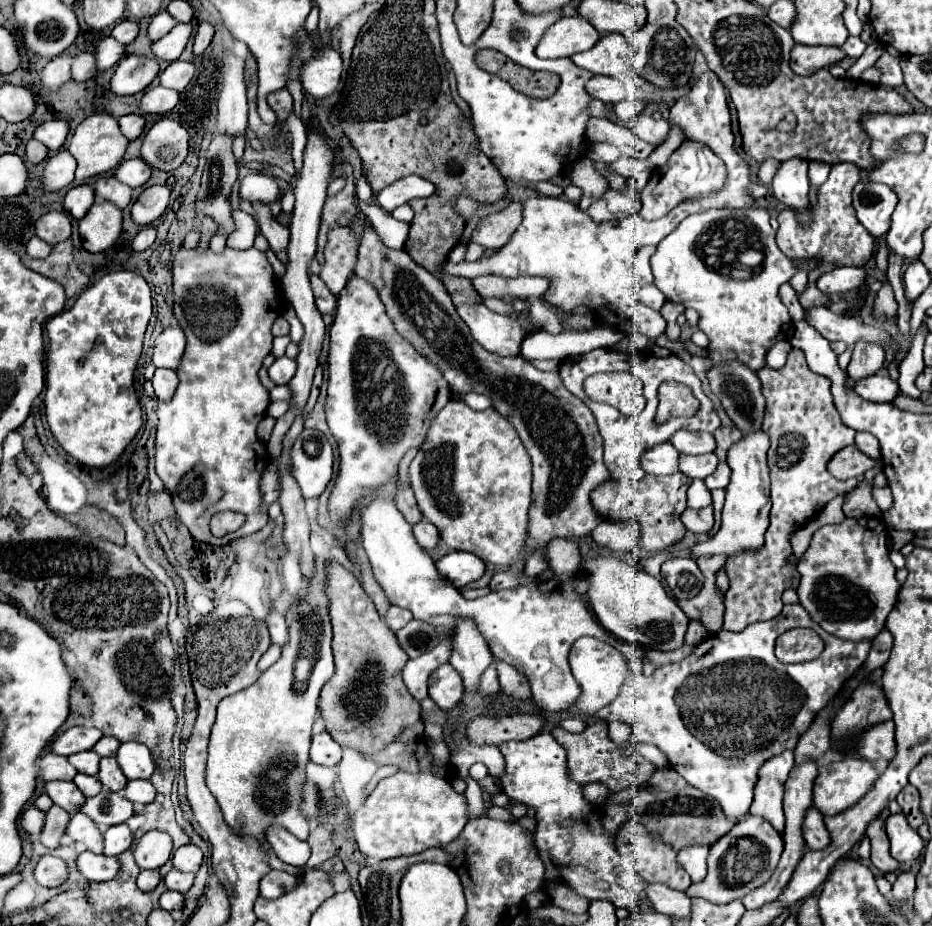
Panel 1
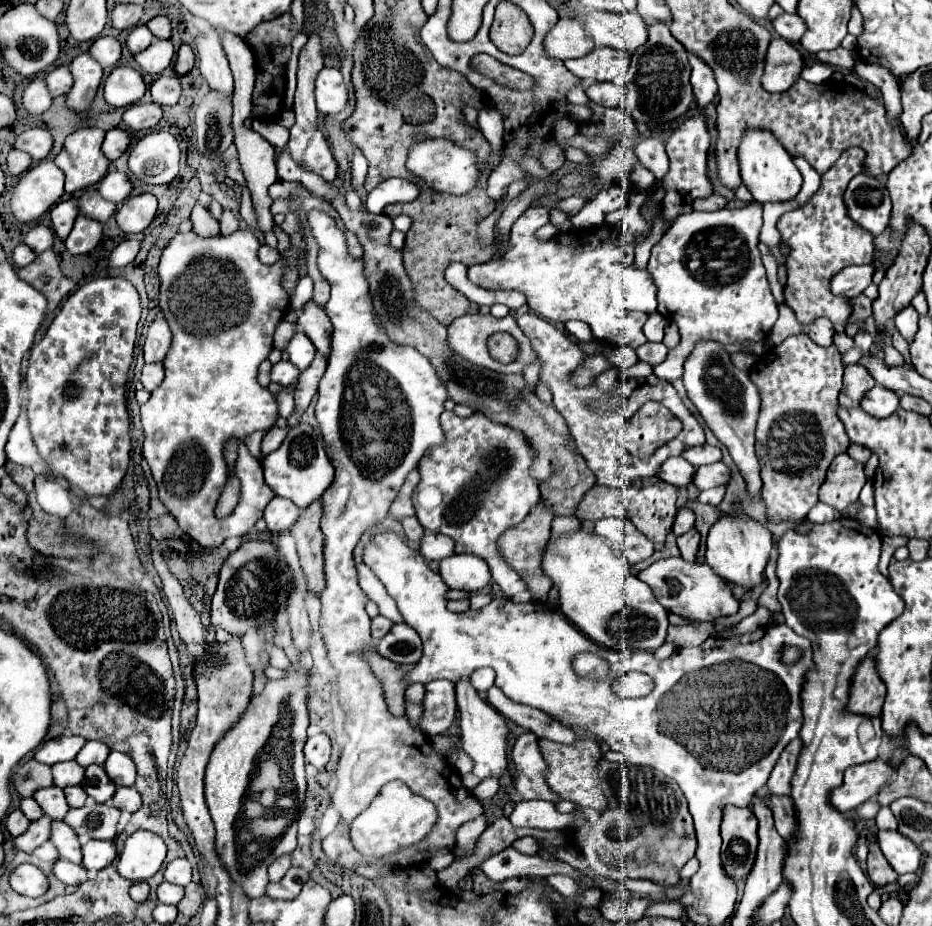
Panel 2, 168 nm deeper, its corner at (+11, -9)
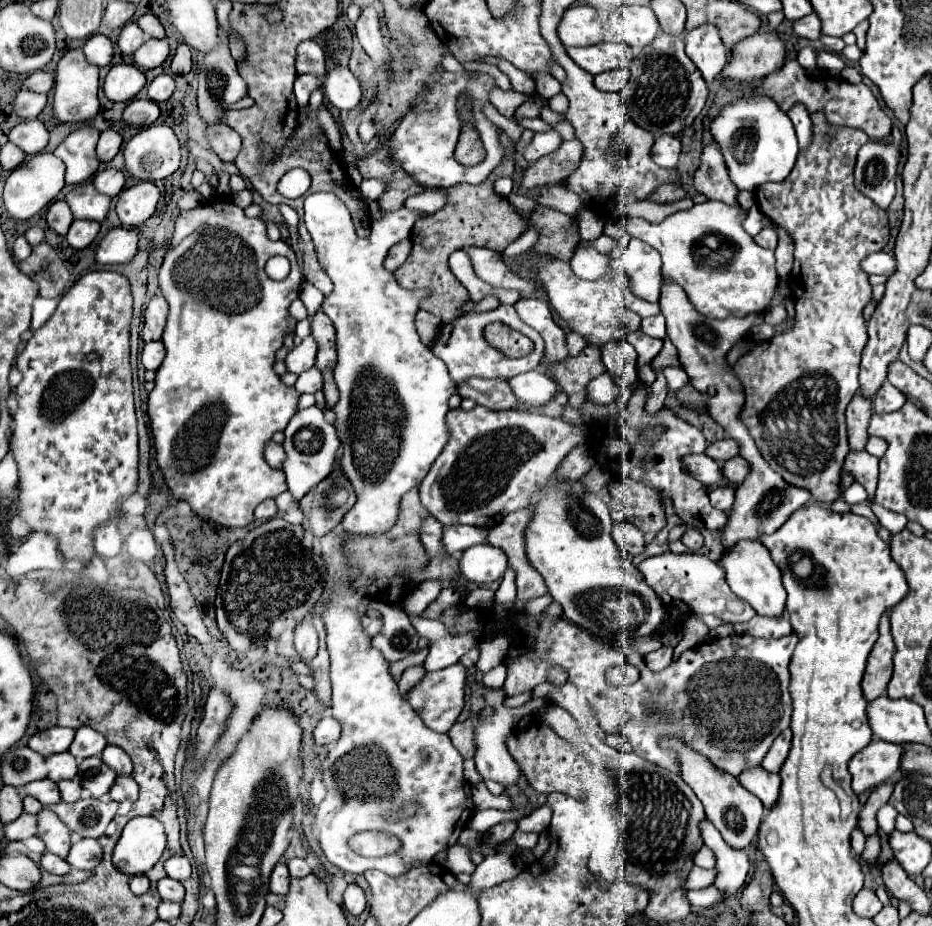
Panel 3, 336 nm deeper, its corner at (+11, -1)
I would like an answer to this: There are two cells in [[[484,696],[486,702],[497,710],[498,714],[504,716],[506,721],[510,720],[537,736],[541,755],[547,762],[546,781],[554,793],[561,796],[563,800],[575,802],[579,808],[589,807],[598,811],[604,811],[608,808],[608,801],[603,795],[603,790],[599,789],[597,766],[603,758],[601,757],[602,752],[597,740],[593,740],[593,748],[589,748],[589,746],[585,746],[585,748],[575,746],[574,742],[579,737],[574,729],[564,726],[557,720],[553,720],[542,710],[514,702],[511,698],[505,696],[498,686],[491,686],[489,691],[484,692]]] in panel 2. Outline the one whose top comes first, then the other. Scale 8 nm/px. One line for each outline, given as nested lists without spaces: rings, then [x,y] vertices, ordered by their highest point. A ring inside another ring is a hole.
[[[491,686],[489,691],[484,692],[484,696],[486,702],[497,710],[498,714],[504,716],[506,721],[510,720],[525,728],[526,731],[531,731],[537,739],[547,739],[560,744],[574,744],[579,738],[574,729],[553,720],[542,710],[514,702],[505,696],[498,686]]]
[[[538,739],[538,744],[541,755],[547,762],[546,781],[554,793],[561,796],[563,800],[575,802],[579,808],[589,807],[598,811],[608,808],[608,801],[603,795],[603,790],[599,789],[597,766],[603,758],[597,740],[593,740],[593,748],[589,746],[579,748],[575,744],[560,744],[547,739]]]

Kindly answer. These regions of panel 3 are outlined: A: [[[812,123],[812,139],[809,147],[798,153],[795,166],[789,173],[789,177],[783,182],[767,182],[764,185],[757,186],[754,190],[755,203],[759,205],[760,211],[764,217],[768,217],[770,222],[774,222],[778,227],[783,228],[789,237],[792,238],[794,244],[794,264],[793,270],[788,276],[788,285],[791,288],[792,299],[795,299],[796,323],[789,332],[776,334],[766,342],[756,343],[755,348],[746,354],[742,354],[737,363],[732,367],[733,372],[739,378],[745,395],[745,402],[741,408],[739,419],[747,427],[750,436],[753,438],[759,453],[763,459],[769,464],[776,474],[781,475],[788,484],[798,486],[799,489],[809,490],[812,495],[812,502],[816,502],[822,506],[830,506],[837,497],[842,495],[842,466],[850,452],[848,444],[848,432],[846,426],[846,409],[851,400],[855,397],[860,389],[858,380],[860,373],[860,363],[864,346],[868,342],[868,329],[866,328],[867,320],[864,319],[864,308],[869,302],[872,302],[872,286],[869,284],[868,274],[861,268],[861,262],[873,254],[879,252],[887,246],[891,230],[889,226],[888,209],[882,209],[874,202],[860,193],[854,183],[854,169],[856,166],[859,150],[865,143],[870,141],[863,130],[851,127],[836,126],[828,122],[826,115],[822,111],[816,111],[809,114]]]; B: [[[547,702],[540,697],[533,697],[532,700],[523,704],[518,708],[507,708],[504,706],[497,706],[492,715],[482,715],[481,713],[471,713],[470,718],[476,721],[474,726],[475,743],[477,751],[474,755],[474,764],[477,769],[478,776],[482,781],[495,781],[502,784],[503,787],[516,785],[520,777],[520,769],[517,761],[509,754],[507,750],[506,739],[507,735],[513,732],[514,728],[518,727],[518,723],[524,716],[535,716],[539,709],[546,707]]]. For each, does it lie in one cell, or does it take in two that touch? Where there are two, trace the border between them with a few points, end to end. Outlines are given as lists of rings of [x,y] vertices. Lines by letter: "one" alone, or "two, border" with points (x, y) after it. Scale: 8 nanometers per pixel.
A: one
B: one

